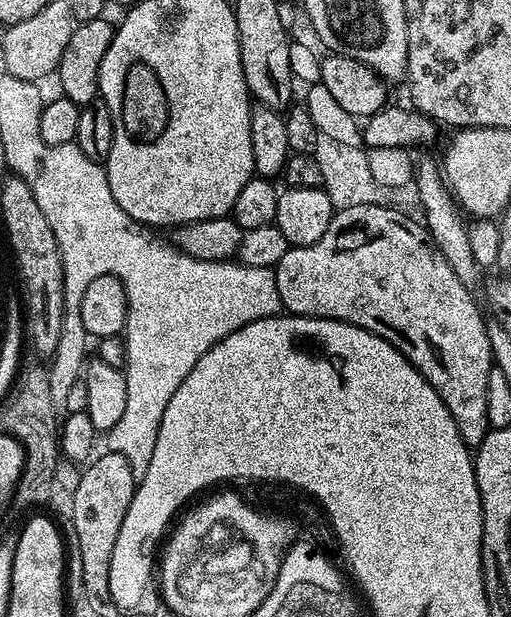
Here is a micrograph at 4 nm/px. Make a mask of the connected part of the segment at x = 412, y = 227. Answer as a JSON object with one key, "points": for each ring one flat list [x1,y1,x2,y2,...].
{"points":[[362,207,342,210,340,214,335,215,334,223,328,226,328,230,324,234,324,238,320,238,320,242,312,242,310,248,292,246,287,250,286,256,280,258,276,269,280,302,287,313,348,322,352,326,360,326,364,330,384,338,389,344,396,346,396,350,400,350,400,354,404,354,404,358,408,358,408,362,412,362,412,366,419,368,420,374,434,387,436,394,440,394,440,398,445,399,444,406,448,406,452,418,456,418,456,426,462,431,463,438,468,442,475,442,477,445,482,444,488,431,486,423,486,375,490,373,491,368,495,367,492,350,486,340,487,317,482,317,478,313,478,304,474,301,476,300,475,297,471,292,462,288,460,280,452,272,452,267,446,264,444,254,430,239,430,233,424,230,421,223,406,224,404,217,406,216,400,214,398,210,389,207]]}

